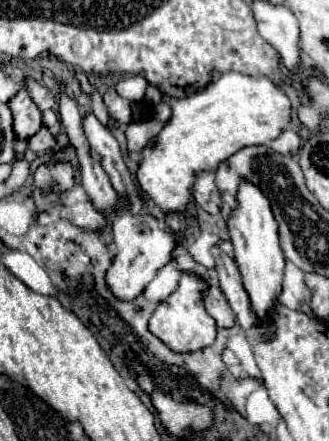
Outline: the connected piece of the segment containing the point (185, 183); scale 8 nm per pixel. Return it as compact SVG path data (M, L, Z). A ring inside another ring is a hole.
M235 71L219 75L217 81L213 81L209 87L205 87L205 91L199 91L191 97L175 99L175 97L163 95L161 101L171 107L173 115L171 115L171 121L157 135L155 145L153 145L153 141L149 141L149 145L143 149L143 161L139 165L137 179L139 179L141 189L147 193L147 197L163 213L169 213L169 211L185 213L185 207L191 197L193 177L199 171L217 169L217 165L221 161L229 159L233 153L237 153L239 149L243 149L247 145L267 145L269 141L277 139L279 133L291 123L291 109L293 109L285 91L281 87L277 87L269 77L263 77L263 75L251 77L251 75L243 75L243 73L235 73Z

